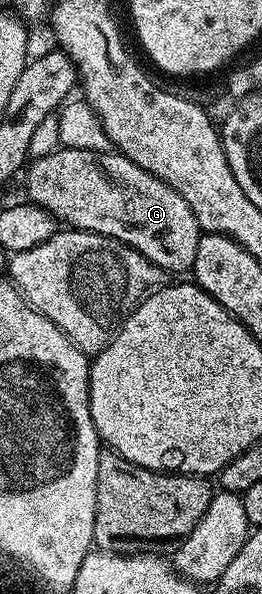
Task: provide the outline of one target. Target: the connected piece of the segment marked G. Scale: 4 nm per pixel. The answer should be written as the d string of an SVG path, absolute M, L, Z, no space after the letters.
M58 147L50 155L35 158L27 166L23 177L24 189L28 192L27 200L50 211L57 222L73 229L85 229L88 233L118 239L124 245L137 249L142 256L150 259L150 263L163 269L165 274L191 270L202 230L194 219L194 211L190 211L190 203L186 203L186 199L182 199L174 187L162 183L162 179L150 175L150 171L138 167L138 163L134 163L125 153Z

